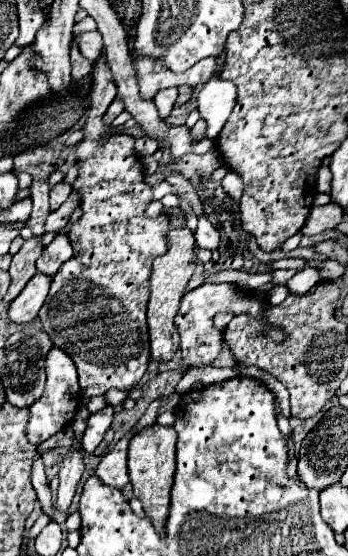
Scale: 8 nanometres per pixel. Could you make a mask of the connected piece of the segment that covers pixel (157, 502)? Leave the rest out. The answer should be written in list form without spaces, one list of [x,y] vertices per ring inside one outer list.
[[[153,424],[135,434],[135,438],[129,444],[129,478],[133,484],[133,494],[141,500],[143,510],[159,536],[163,536],[163,528],[167,524],[167,514],[171,506],[171,486],[175,476],[175,442],[177,432],[173,426]]]

